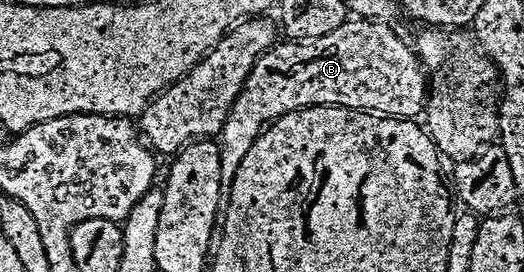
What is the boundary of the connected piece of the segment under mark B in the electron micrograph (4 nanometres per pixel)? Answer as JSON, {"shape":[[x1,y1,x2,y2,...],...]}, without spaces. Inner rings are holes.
{"shape":[[351,17,333,33,316,39,279,41,253,65,241,93,233,101,217,139,221,157,221,195,218,213,209,237,208,256,221,247,225,212,233,177,264,127,285,113,302,107,348,107,377,115,410,119,424,114,429,94,429,76,412,44,407,43,379,17]]}

